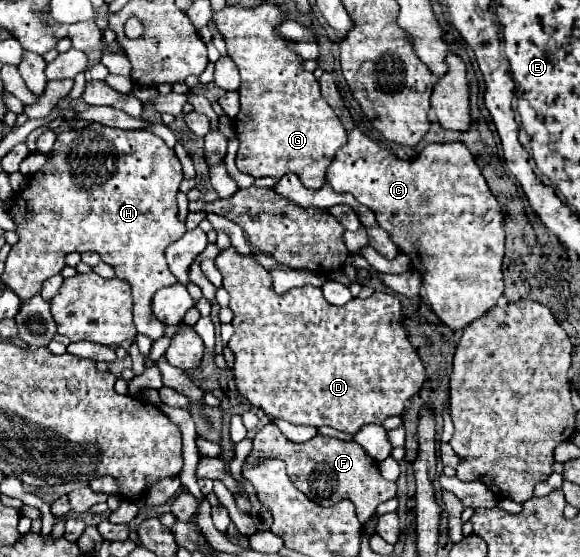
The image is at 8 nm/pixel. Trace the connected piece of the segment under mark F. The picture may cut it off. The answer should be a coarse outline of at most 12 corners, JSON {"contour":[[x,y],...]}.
{"contour":[[275,424],[249,464],[279,458],[315,504],[351,500],[365,524],[395,482],[357,442],[289,442]]}

